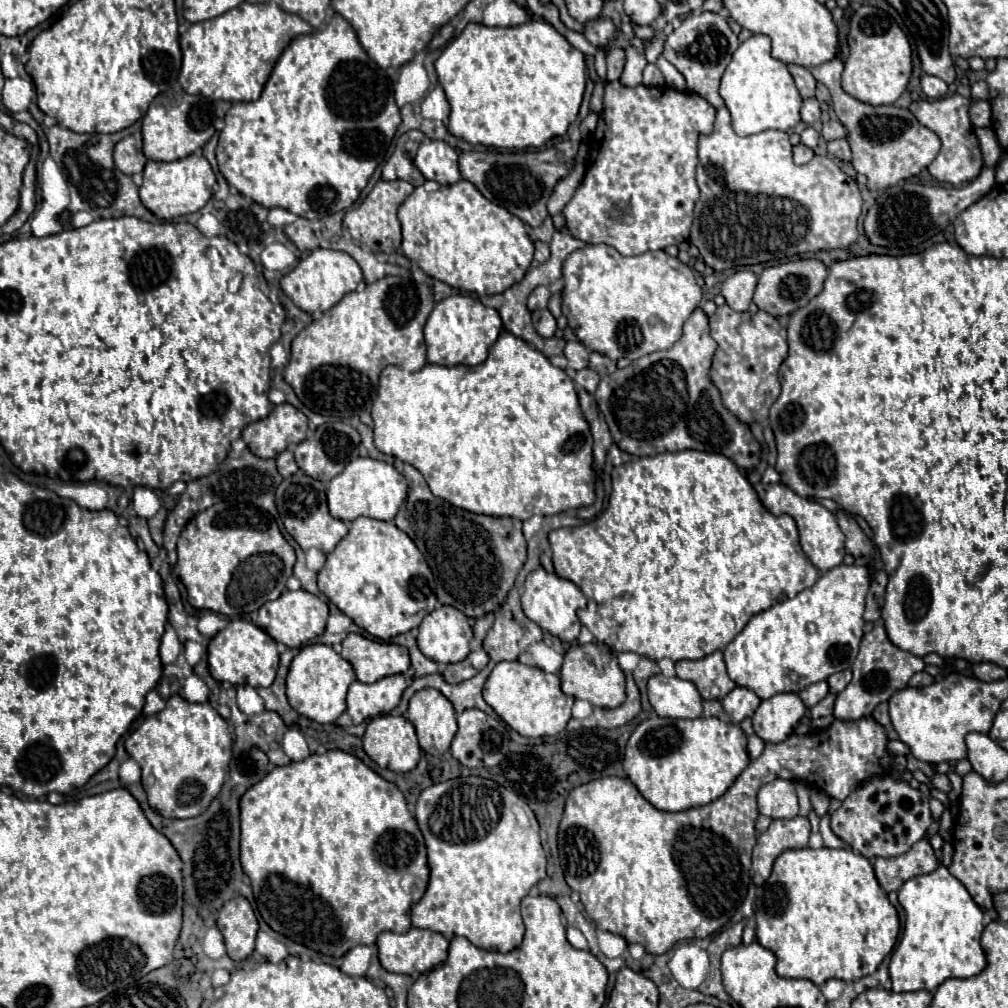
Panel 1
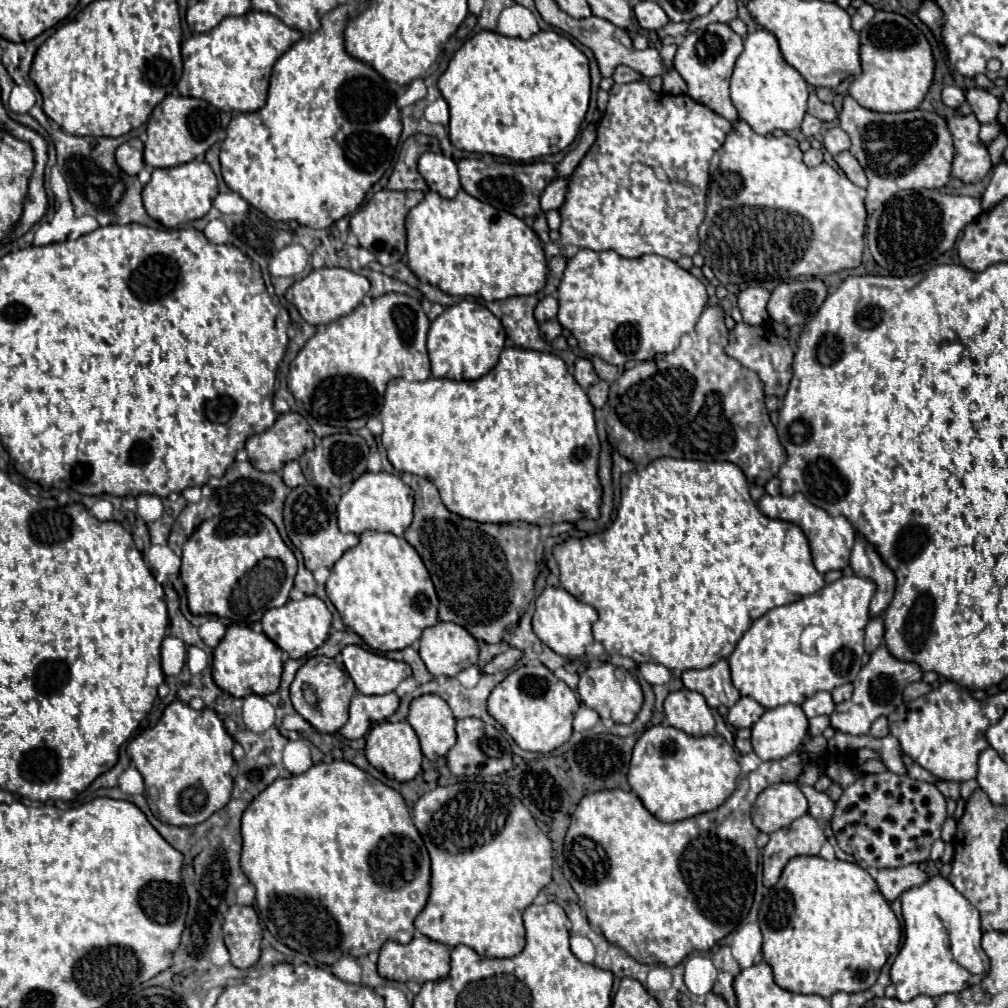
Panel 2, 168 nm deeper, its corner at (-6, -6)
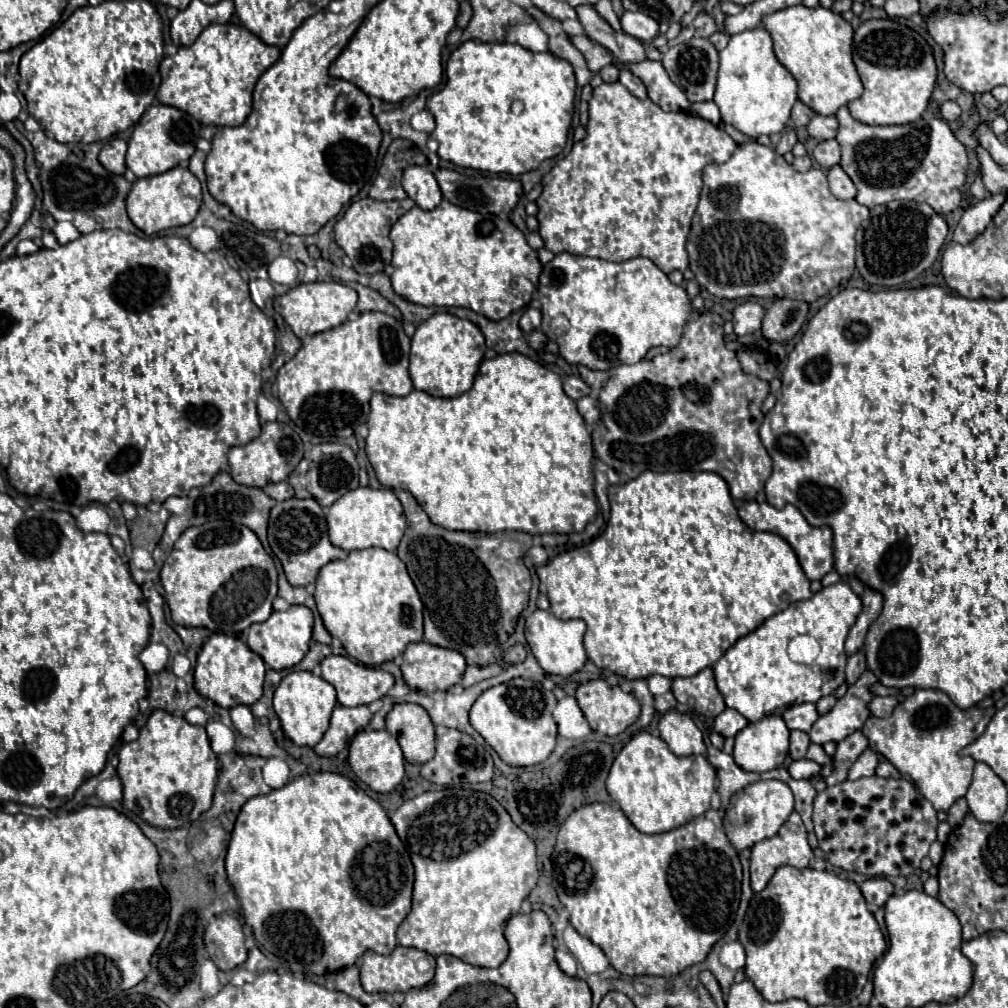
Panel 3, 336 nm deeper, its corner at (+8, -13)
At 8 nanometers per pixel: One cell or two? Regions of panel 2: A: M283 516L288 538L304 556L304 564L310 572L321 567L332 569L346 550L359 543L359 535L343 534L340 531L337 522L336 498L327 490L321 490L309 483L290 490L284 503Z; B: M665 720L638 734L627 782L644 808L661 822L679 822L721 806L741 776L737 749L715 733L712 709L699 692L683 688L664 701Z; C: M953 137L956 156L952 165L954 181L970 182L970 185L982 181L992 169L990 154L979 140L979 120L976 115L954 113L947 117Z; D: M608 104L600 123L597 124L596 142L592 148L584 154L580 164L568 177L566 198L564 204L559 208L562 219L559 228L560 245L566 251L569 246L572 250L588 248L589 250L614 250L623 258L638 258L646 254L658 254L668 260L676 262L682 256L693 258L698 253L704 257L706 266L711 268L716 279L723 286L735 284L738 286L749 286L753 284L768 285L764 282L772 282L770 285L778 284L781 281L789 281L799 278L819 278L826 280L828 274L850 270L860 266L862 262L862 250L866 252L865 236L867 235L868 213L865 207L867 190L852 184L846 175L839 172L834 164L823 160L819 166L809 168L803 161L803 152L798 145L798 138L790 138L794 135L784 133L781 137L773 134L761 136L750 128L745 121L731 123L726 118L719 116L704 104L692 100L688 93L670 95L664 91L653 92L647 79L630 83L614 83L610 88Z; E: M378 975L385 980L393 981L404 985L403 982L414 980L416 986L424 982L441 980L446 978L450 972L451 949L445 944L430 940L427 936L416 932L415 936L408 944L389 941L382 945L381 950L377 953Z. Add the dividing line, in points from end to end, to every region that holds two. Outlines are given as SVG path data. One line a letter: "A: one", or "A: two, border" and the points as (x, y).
A: one
B: two, border (664, 722), (685, 731), (689, 735), (702, 736), (713, 734)
C: one
D: two, border (733, 123), (732, 129), (709, 161), (705, 212), (697, 230), (699, 251)
E: one

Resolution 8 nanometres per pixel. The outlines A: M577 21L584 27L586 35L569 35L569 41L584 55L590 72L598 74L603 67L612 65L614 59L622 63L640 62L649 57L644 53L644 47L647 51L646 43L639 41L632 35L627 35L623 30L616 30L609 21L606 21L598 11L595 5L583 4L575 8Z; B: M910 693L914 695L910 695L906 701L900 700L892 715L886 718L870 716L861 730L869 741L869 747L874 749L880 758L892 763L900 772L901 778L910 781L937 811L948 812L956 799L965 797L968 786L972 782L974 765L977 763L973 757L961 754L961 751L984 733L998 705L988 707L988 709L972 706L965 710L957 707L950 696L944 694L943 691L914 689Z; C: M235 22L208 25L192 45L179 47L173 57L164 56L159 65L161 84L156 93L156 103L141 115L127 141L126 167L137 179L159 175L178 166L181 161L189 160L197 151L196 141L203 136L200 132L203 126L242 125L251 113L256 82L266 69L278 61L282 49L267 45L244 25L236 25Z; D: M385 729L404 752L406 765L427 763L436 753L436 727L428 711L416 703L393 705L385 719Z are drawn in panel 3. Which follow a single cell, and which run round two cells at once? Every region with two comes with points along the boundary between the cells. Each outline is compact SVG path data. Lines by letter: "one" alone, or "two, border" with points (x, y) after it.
A: two, border (586, 35), (599, 42), (615, 58)
B: one
C: two, border (156, 103), (180, 108), (203, 125)
D: one

